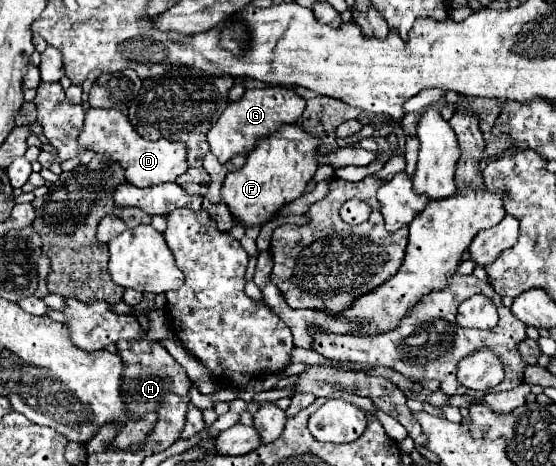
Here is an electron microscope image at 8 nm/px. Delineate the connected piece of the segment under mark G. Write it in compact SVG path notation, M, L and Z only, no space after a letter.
M276 85L276 87L246 90L238 101L232 101L226 107L226 111L214 123L214 127L210 127L208 131L210 151L220 159L220 163L226 163L236 153L248 153L254 147L256 139L270 135L278 125L296 123L304 107L306 107L304 99L288 87Z

